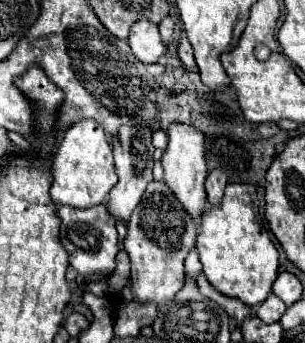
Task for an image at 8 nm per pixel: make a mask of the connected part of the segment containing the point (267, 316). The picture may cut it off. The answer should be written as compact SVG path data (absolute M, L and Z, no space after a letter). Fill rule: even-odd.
M270 294L270 296L256 308L256 316L258 316L262 322L266 322L266 324L278 322L284 312L286 312L286 304L284 304L278 296L274 296L274 294Z

